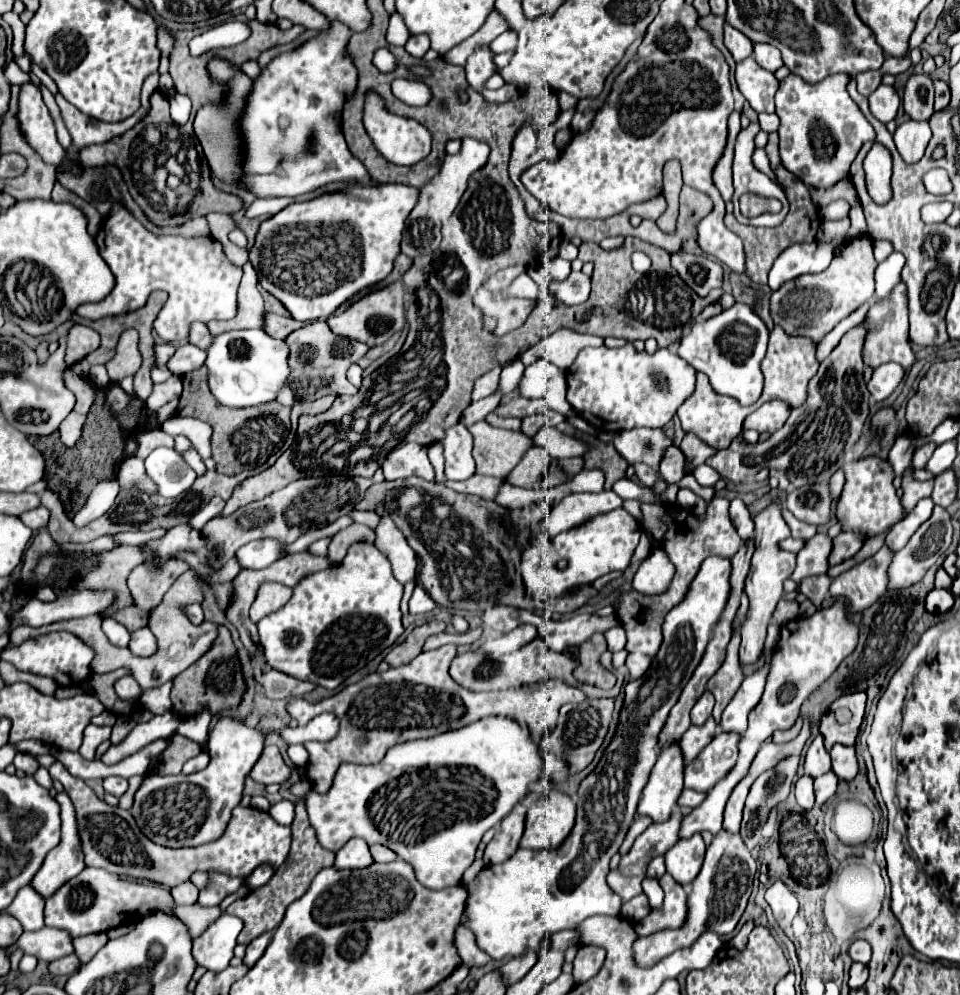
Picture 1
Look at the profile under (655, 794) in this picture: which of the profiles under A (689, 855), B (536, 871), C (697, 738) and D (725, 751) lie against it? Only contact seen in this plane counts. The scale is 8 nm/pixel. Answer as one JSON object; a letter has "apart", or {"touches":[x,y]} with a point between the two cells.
{"A":"apart","B":{"touches":[645,783]},"C":{"touches":[681,753]},"D":{"touches":[682,775]}}

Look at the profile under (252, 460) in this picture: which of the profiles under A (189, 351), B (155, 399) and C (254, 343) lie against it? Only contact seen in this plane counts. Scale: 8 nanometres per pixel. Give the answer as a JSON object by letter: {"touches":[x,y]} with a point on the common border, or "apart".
{"A":{"touches":[193,370]},"B":{"touches":[182,388]},"C":{"touches":[226,405]}}

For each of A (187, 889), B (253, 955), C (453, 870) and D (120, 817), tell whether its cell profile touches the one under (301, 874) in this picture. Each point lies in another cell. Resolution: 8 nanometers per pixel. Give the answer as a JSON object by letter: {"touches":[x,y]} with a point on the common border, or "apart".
{"A":"apart","B":{"touches":[258,935]},"C":{"touches":[313,826]},"D":{"touches":[290,848]}}

